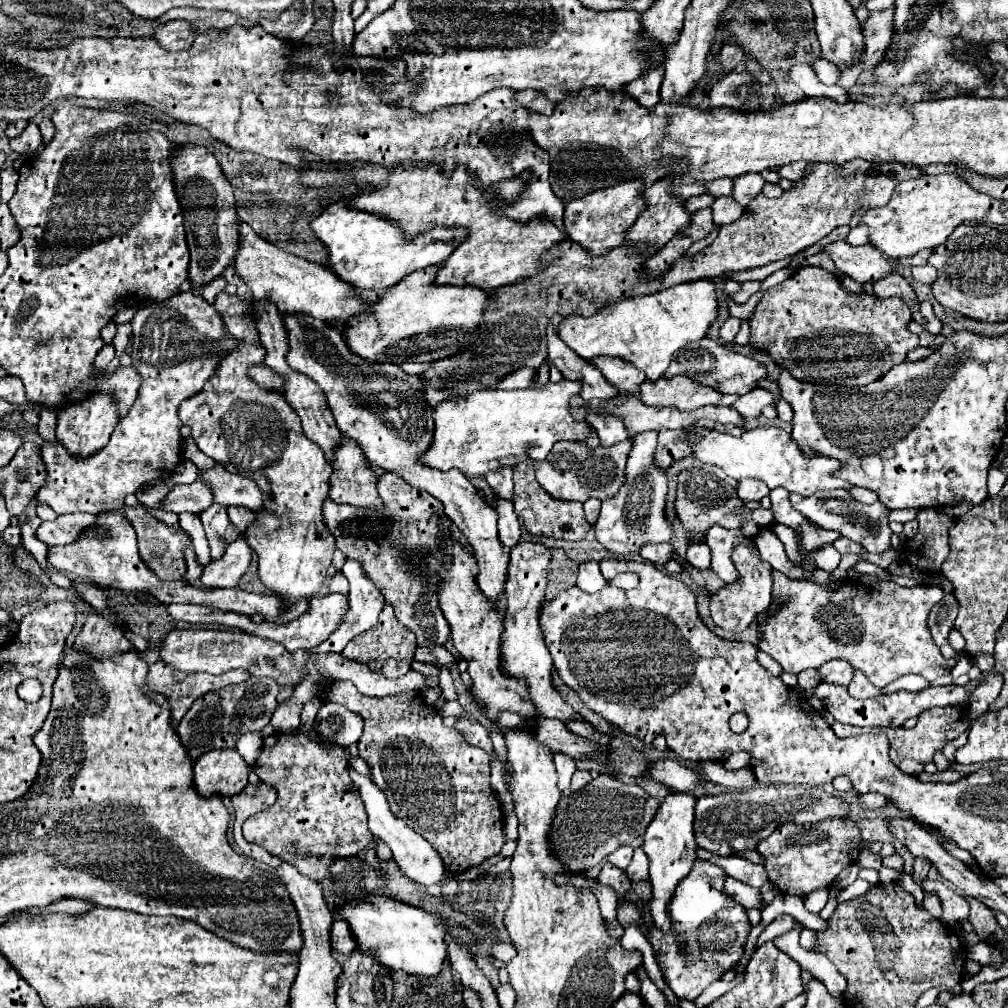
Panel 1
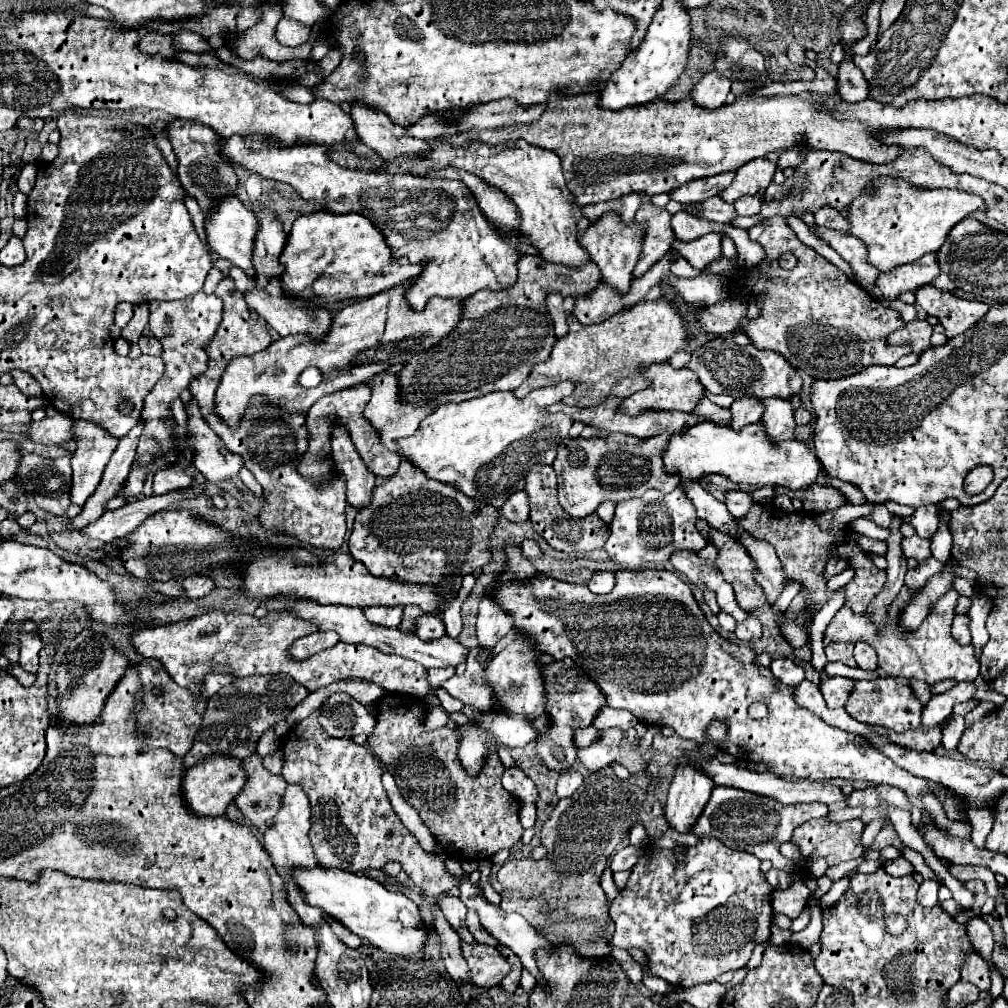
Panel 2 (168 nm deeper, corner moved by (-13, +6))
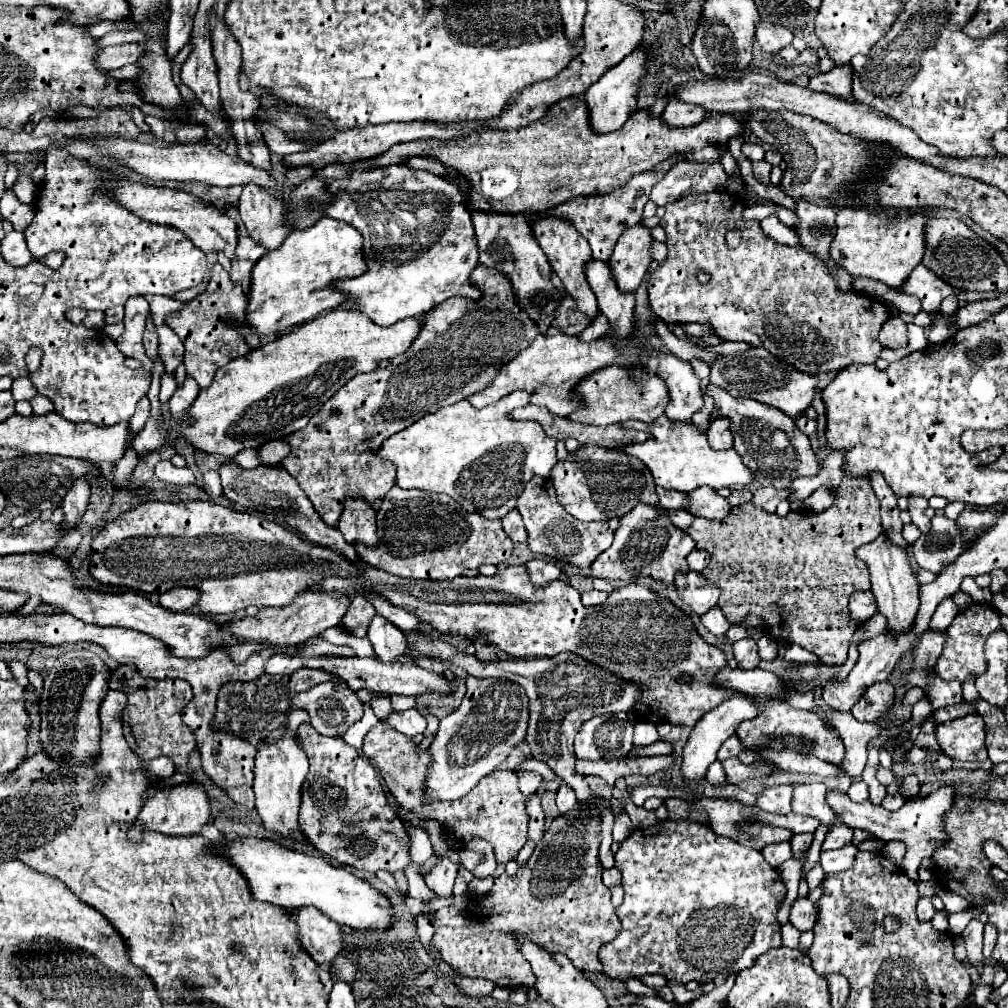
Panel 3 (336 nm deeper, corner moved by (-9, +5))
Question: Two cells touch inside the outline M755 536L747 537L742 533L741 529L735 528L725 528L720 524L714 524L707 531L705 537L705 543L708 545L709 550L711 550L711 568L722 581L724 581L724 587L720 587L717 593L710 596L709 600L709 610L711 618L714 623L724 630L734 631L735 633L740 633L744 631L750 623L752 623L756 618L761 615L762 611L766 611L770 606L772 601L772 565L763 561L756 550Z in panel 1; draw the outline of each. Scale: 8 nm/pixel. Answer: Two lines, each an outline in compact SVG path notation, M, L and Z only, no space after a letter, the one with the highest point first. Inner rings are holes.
M714 524L707 531L705 543L711 550L711 568L725 584L736 581L737 572L731 562L732 550L737 543L749 543L741 529L725 528Z
M755 536L749 537L749 543L737 543L732 550L731 562L735 566L737 579L720 587L717 593L710 596L709 610L714 623L724 630L740 633L744 631L750 623L766 611L772 601L772 565L763 561L756 550Z

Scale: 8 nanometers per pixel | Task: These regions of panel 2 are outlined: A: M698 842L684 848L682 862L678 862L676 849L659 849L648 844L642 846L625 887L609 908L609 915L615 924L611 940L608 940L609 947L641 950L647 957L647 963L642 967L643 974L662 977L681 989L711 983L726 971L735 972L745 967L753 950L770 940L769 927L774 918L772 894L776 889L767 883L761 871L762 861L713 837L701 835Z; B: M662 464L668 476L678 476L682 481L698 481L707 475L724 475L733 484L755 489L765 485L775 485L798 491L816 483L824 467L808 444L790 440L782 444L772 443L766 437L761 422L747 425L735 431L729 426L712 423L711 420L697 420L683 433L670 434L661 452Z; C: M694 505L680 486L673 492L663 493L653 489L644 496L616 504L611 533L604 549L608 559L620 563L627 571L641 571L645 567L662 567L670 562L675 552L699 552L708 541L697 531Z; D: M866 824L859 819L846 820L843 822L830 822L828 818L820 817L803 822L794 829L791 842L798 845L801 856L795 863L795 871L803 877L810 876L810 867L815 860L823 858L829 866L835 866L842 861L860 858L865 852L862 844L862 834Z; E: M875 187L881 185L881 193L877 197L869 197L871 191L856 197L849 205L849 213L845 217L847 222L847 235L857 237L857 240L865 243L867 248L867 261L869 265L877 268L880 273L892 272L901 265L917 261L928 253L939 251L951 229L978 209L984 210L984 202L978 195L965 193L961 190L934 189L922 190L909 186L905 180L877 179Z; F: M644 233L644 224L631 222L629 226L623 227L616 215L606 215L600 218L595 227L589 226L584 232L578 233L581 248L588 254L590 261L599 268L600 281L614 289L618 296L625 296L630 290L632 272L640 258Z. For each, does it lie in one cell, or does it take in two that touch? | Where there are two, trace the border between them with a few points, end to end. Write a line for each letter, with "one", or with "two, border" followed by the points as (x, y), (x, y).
A: one
B: one
C: one
D: one
E: one
F: one

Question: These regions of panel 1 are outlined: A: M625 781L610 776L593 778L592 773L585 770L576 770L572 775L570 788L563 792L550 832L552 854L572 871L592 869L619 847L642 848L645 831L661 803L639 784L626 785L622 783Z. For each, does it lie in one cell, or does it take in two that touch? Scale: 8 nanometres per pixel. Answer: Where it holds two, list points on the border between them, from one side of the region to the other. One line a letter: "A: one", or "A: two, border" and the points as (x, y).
A: two, border (592, 777), (591, 781), (582, 789), (573, 792), (568, 791)

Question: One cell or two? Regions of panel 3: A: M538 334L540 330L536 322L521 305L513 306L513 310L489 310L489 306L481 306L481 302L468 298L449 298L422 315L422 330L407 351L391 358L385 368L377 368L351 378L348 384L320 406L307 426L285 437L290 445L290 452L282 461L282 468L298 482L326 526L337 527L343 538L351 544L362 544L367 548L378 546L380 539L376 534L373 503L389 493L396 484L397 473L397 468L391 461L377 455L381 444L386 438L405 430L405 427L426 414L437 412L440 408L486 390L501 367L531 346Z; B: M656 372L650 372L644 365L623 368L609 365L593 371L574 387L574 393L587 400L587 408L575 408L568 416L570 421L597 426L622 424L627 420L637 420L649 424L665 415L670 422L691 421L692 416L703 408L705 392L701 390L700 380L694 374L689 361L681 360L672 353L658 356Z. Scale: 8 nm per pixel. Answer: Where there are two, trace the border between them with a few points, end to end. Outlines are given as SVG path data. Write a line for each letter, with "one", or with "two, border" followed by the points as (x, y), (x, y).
A: two, border (372, 505), (361, 496), (352, 496), (343, 503), (343, 511), (339, 516), (337, 526)
B: two, border (655, 373), (664, 381), (669, 394), (664, 414)

